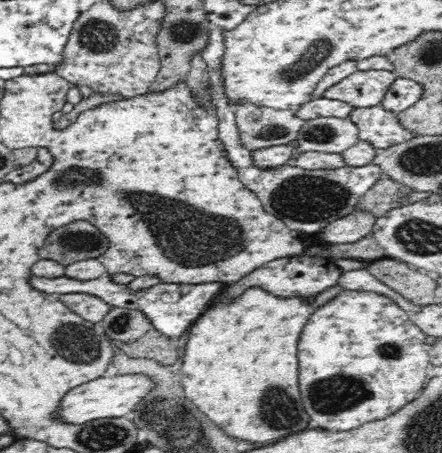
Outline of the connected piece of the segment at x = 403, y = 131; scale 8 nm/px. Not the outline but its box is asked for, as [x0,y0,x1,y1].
[349,105,415,149]

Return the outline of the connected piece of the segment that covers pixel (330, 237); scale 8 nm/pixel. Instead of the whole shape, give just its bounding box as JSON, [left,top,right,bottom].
[320,208,376,245]

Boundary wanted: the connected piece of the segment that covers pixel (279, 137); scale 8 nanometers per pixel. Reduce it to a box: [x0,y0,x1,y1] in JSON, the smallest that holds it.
[233,102,305,151]

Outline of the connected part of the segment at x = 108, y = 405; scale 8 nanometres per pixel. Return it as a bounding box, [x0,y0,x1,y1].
[58,375,156,425]

